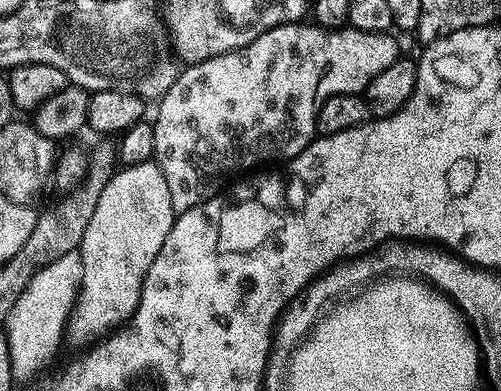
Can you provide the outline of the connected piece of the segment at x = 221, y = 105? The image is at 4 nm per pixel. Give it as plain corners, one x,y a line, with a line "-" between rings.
301,22
299,24
283,24
274,30
266,30
266,34
262,34
257,40
250,42
246,48
239,48
224,56
215,56
185,67
181,71
180,77
174,82
174,86
170,86
170,90
166,90
166,94
160,97
155,105
157,108
156,120
154,119
154,163
162,170
162,174
166,178
166,186
170,186
170,198
174,210
178,214
185,212
206,202
211,196
217,195
222,188
220,179
223,176
232,176
235,172
242,171
243,168
257,167
256,169
259,169
261,166
272,166
275,165
272,164
275,160
287,162
298,154
302,154
302,150
306,150
306,146
311,144
317,135
318,110
322,106
322,102
326,102
326,98
330,98
334,94
364,93
370,86
370,82
374,82
374,78
378,78
378,74
382,74
382,70
394,66
394,62
401,59
401,56
399,42
388,32
363,32
351,26
334,29
321,28
312,22

